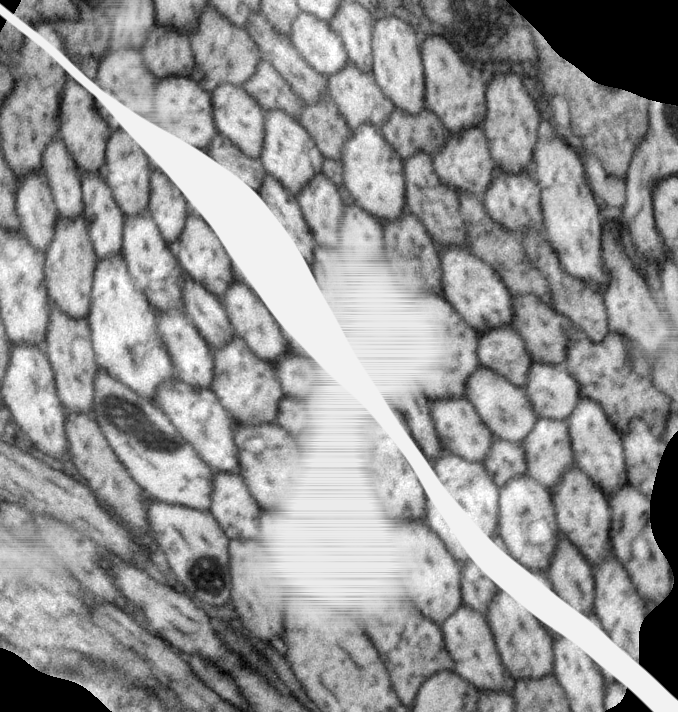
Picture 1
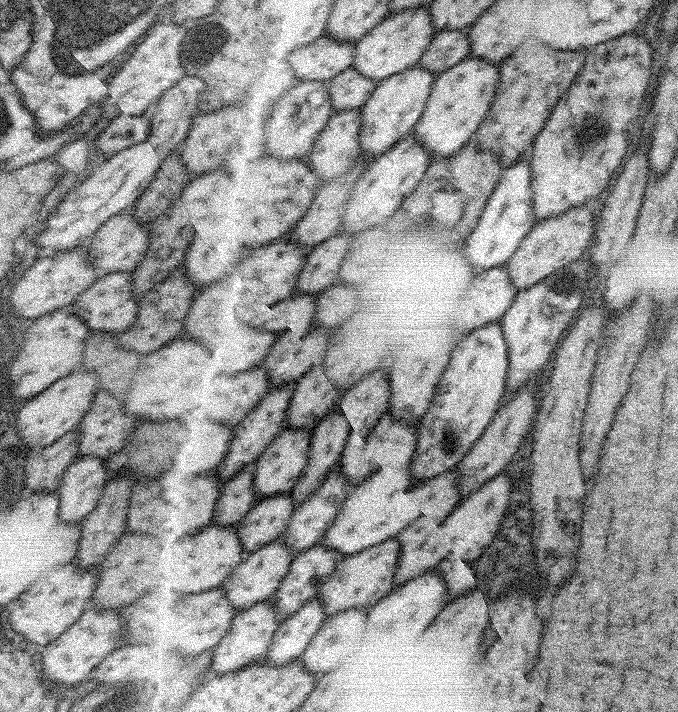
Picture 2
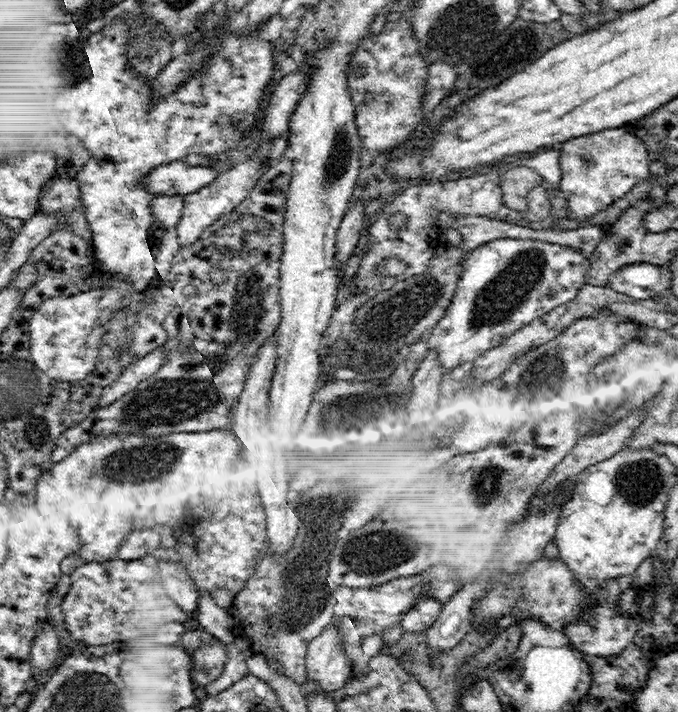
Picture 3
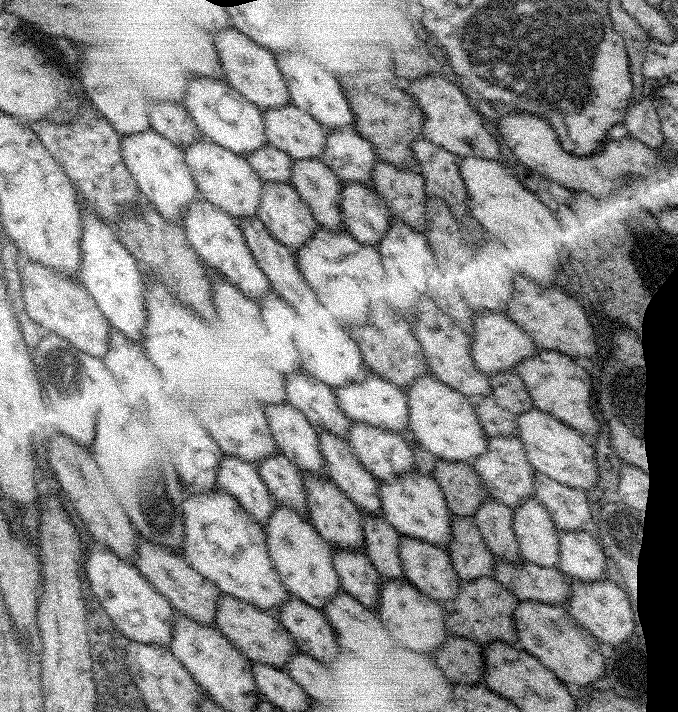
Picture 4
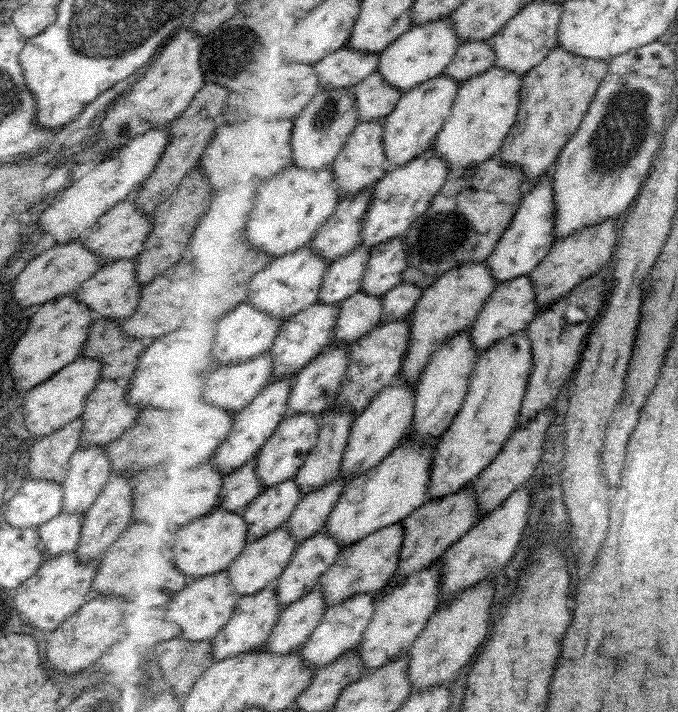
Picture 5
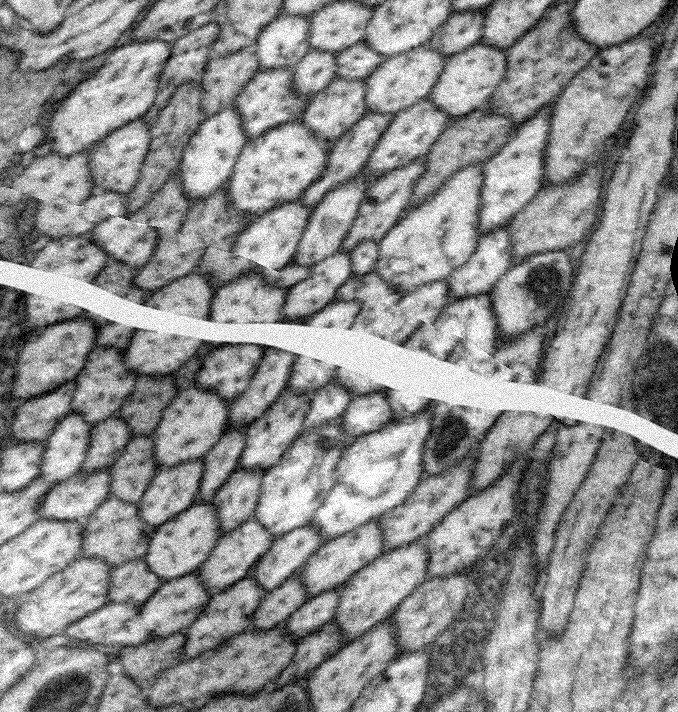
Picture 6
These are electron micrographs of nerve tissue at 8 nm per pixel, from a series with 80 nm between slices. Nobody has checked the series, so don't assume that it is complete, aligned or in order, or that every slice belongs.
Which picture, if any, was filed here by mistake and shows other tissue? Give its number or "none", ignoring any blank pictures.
3

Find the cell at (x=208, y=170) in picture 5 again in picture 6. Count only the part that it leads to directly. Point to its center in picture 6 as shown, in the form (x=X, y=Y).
(x=223, y=78)

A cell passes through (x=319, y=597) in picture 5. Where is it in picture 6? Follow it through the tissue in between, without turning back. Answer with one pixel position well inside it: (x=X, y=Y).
(x=276, y=608)

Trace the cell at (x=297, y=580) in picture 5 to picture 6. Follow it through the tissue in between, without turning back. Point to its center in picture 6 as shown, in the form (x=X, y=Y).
(x=287, y=554)

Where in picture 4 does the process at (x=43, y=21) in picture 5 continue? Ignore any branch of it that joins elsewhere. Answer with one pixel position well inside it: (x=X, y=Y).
(x=642, y=123)

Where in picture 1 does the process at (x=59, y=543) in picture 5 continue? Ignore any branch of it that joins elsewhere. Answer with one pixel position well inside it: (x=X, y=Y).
(x=278, y=3)

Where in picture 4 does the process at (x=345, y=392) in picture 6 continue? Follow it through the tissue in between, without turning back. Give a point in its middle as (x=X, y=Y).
(x=278, y=474)

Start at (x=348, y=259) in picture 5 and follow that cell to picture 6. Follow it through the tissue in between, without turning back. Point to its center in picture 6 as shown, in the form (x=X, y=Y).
(x=329, y=223)

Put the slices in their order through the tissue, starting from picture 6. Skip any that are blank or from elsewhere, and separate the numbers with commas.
6, 4, 1, 2, 5

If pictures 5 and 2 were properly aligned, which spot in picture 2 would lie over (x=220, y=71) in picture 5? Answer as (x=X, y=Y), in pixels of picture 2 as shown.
(x=190, y=69)

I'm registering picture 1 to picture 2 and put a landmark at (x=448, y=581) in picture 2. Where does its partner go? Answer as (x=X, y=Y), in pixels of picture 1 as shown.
(x=18, y=335)

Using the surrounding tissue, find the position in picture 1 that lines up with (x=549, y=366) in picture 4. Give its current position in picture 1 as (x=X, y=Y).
(x=473, y=121)

